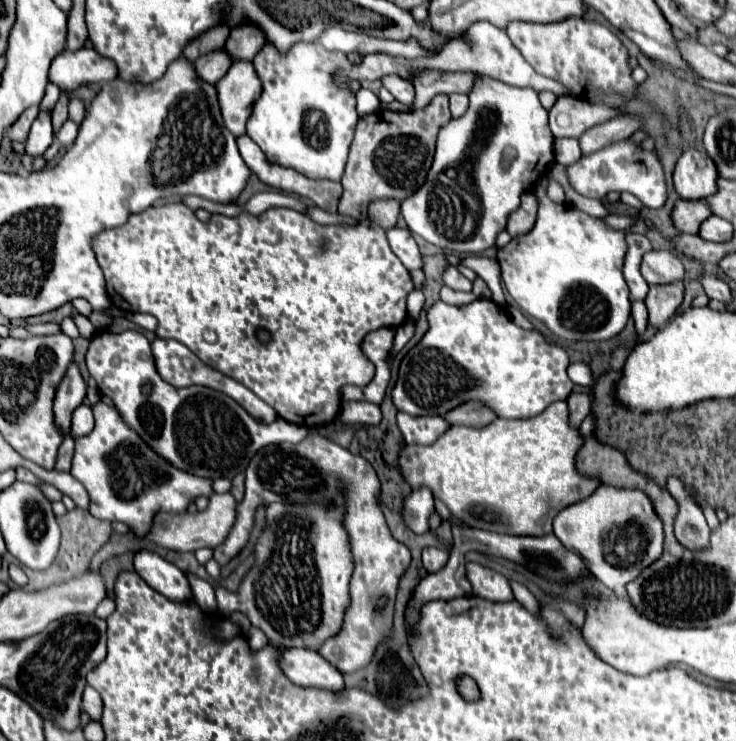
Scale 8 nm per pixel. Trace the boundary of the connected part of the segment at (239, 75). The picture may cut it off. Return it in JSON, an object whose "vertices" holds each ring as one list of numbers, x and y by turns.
{"vertices":[[232,62,228,74,218,80,216,90,224,126,234,136,242,136,246,132,246,122,252,116,252,106,262,92,252,62]]}

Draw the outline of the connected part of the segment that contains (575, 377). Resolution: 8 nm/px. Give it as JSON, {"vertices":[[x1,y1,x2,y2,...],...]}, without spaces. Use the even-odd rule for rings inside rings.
{"vertices":[[586,362,570,363,567,373,570,376,570,380,576,382,576,384,582,384,582,386,590,386,592,384,592,372,590,372],[572,368,574,368,574,372,572,372],[578,368,582,368,582,370,578,372]]}

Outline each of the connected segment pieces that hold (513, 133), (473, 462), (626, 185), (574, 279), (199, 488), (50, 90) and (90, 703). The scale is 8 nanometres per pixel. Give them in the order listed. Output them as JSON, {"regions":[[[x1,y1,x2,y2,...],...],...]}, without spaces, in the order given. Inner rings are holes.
{"regions":[[[474,74,474,76,476,76,476,80,474,80,474,86,472,86,472,90,470,90,470,94,468,94,468,98,470,98,470,108,468,108,468,112,466,112,464,116,460,116,460,118,450,120,450,122,440,130,438,142,436,142,434,164,432,164,432,168,430,168,430,172,428,172,428,180,424,182,424,188,420,188,420,192,416,192,416,196,410,196,410,198,404,200,404,204,400,206,402,216,404,216,408,228,410,228,414,234,422,236,424,240,428,240,428,242,432,242,432,244,436,244,436,246,440,246,440,248,444,248,444,250,450,250,450,252,464,252,464,254,470,254,470,252,472,252,472,254,478,254,478,252,482,252,482,250,486,250,486,248,496,246,496,236,506,228,506,218,508,218,508,214,514,212,514,210,520,206,520,196,522,196,524,192,530,192,530,190,532,190,532,186,546,174,548,164,552,164,552,160,554,160,552,149,554,136,550,130,550,126,548,126,548,111,542,107,538,98,538,92,532,90,532,88,508,86,508,84,504,84,502,80,496,80,496,78,492,78,492,76,484,76,484,74]],[[552,402,534,418,496,418,484,428,450,426,430,446,404,446,398,456,398,468,412,490,422,486,430,488,434,498,442,500,450,514,466,526,514,536,542,536,552,532,552,520,560,510,588,498,598,488,596,480,576,476,574,458,580,444,582,440,578,430,568,426,566,402]],[[620,140,604,150,598,150,590,156,584,156,567,168,568,180,572,186,588,198,602,200,610,190,632,192,644,206,660,208,666,202,666,182,662,174,662,164,658,162,652,150,640,150,638,144,630,140]],[[548,178,534,186,538,198,538,218,528,234,516,236,504,248,498,248,498,262,502,266,502,282,510,296,520,304,526,316,546,324,546,328,562,340,608,340,622,332,630,318,628,286,622,276,622,262,626,254,626,240,622,230,612,230,598,218,592,218,572,206,556,204,546,194]],[[103,401,92,406,96,426,90,434,76,438,70,474,88,490,88,512,92,516,108,522,124,522,132,534,142,538,152,530,154,516,158,512,184,514,196,498,210,498,214,494,212,480,172,466,158,452,154,452,116,410,118,408,108,406]],[[51,82,48,83,44,97,40,103,40,110,45,112,52,112,55,104,59,100,61,94,60,88]],[[86,686,84,696,82,696,82,706,84,706,84,710,92,716,92,720,96,720,96,722,102,720,102,710,104,710,104,706,102,706,100,694,98,694,94,688]]]}

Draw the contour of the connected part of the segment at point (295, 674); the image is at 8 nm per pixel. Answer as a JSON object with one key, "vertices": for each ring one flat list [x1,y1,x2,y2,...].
{"vertices":[[280,648,284,674,298,686,322,688,328,692,344,690,344,676,328,660,314,650,304,648]]}

